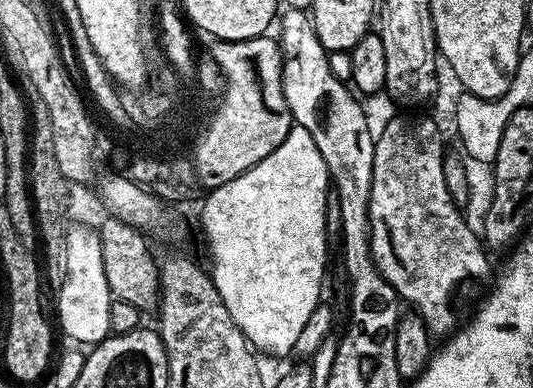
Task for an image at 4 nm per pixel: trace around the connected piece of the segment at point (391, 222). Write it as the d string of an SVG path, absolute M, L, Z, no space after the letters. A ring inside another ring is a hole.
M415 114L412 118L402 118L396 116L389 121L385 127L385 132L381 133L379 138L375 139L375 151L373 152L373 188L369 192L369 247L371 246L370 261L373 263L374 269L379 270L379 274L392 286L394 293L398 295L404 303L407 302L408 307L413 308L414 313L421 316L421 320L427 325L427 330L432 336L447 336L452 333L460 325L459 322L459 302L458 298L463 293L471 294L478 288L482 282L490 283L493 278L491 274L491 262L488 251L485 249L481 238L474 235L463 219L463 210L455 206L453 200L449 196L449 189L445 186L444 173L442 172L442 162L445 155L445 147L443 148L443 134L439 131L439 126L431 118L422 118L421 115Z

